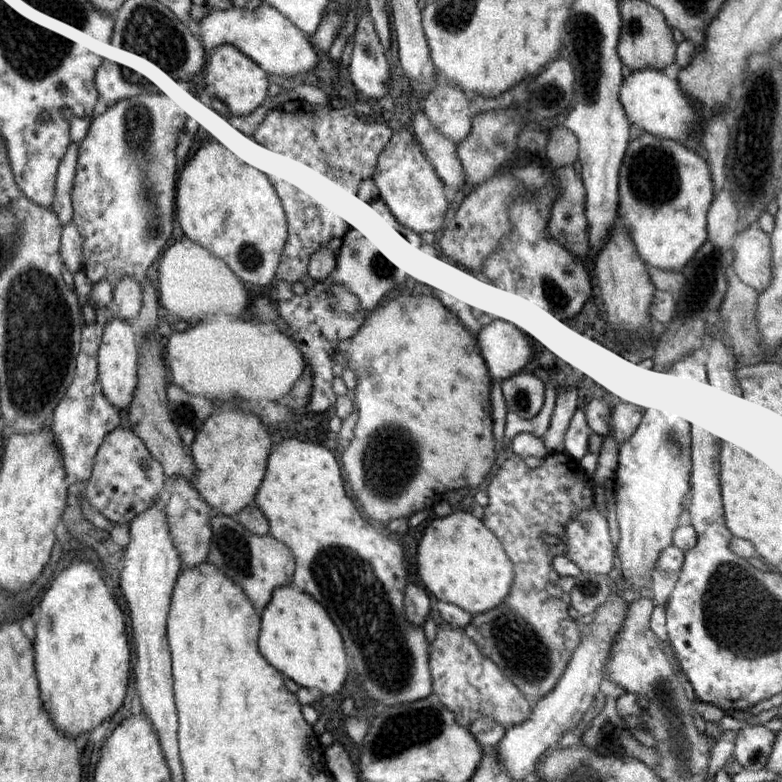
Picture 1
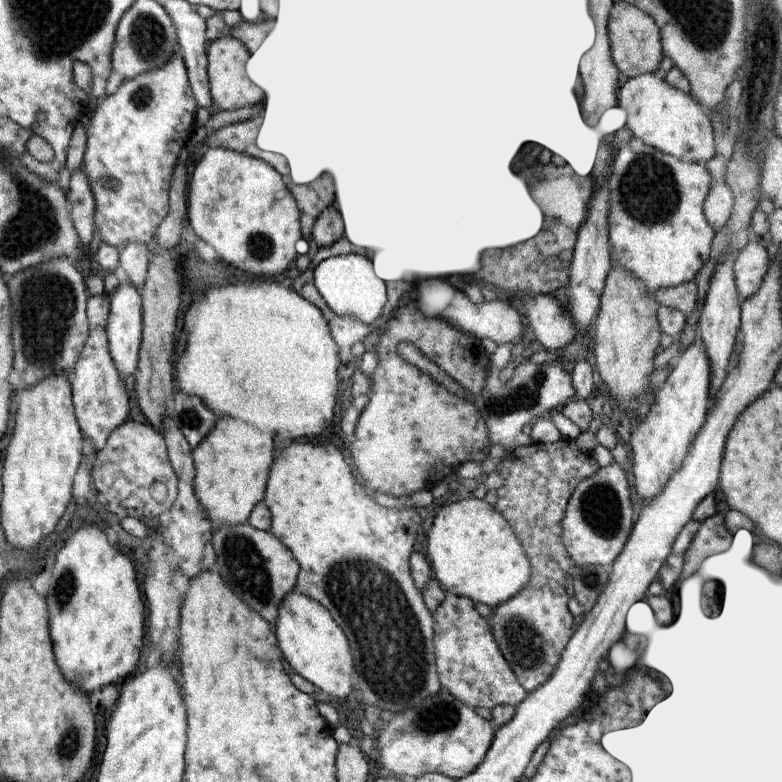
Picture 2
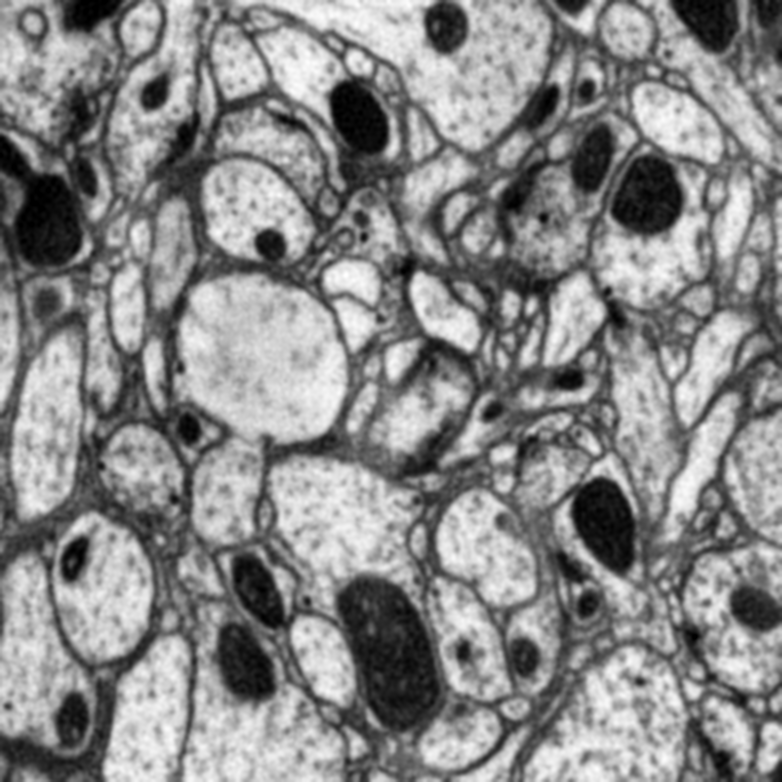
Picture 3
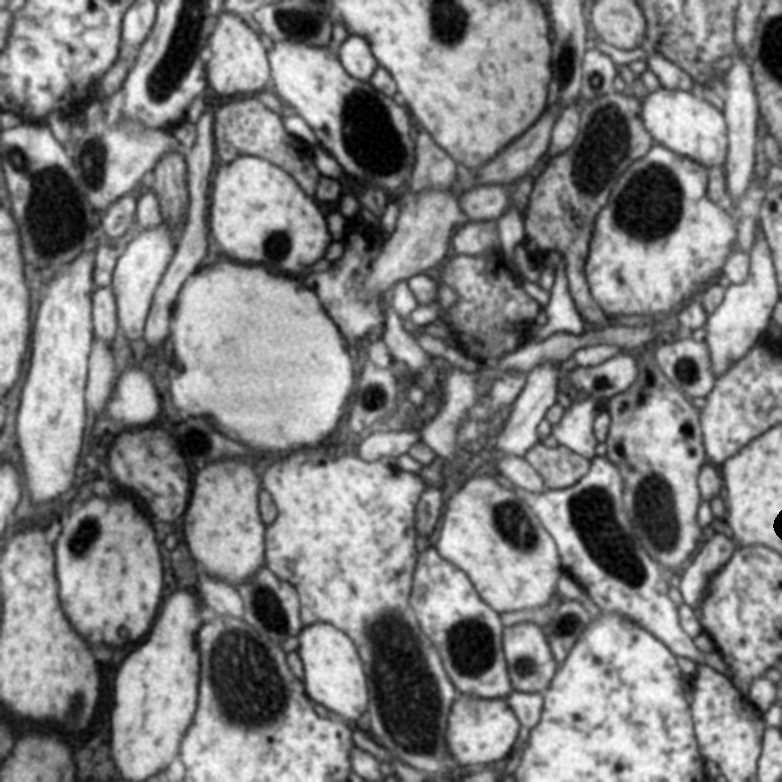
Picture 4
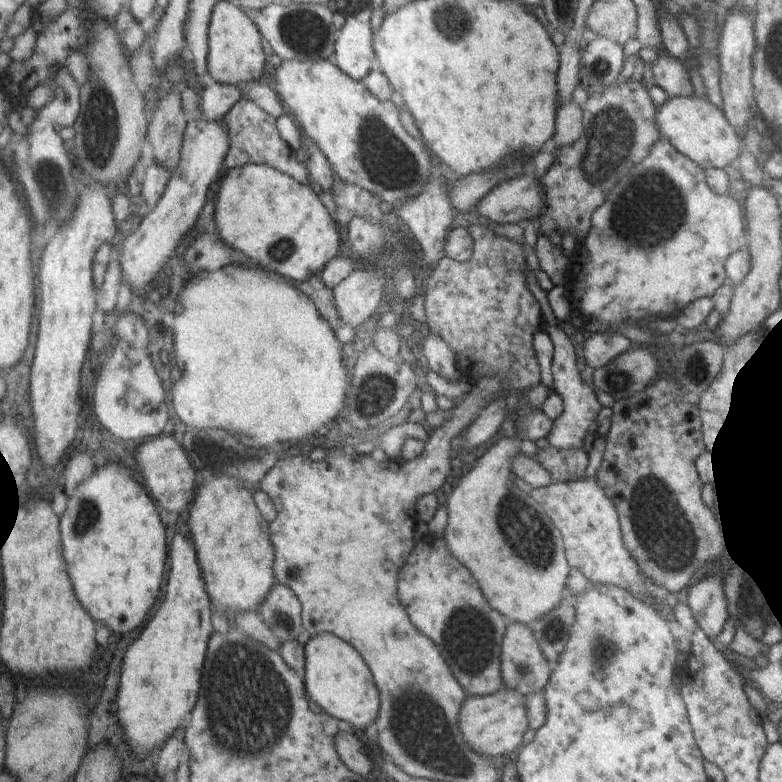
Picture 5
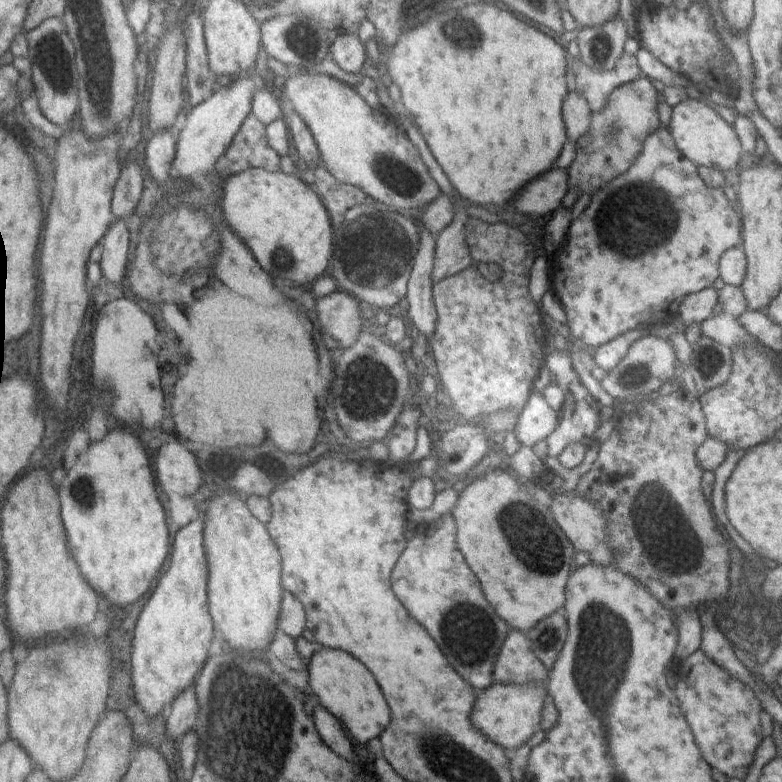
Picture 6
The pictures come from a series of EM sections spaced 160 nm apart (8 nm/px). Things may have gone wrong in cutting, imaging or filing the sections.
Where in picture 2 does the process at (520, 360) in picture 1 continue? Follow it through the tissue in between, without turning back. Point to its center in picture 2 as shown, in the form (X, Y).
(498, 321)

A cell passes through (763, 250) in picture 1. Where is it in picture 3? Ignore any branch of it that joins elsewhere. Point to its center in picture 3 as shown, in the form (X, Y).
(749, 275)

